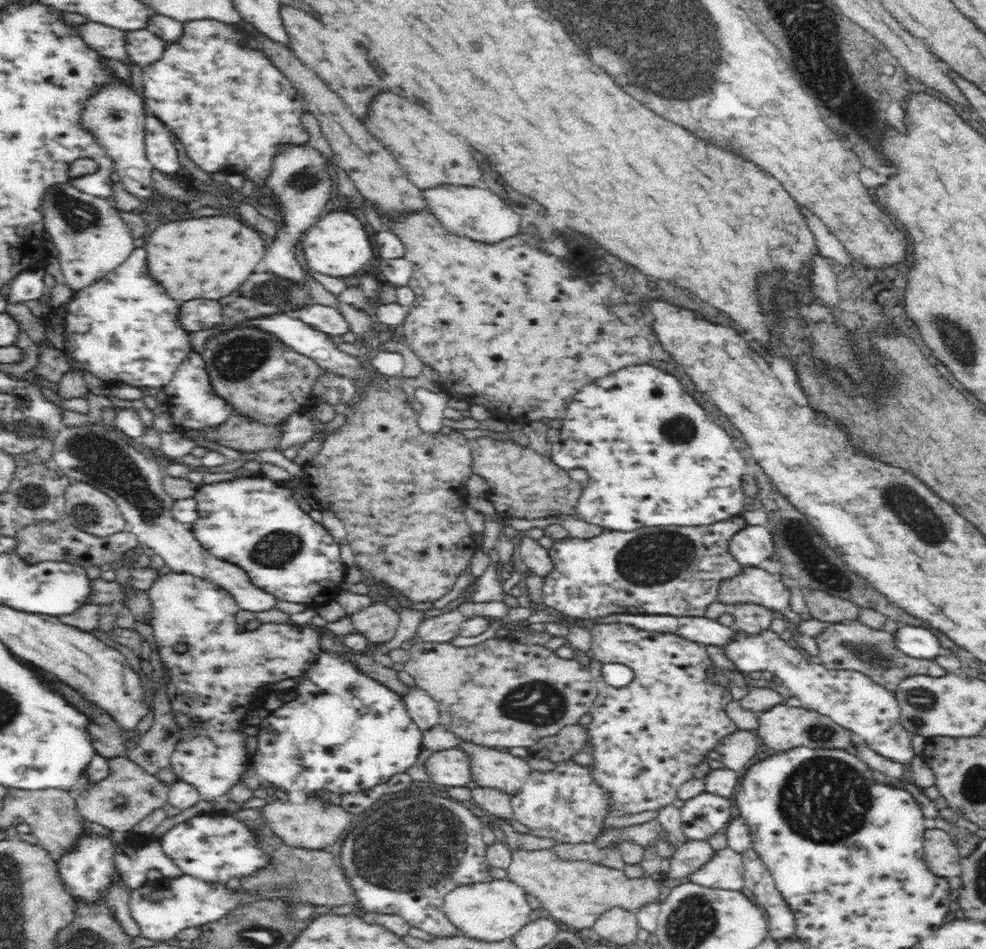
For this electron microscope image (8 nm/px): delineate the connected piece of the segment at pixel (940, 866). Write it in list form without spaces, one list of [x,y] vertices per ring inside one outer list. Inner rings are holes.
[[[928,826],[924,840],[924,860],[928,868],[940,876],[962,876],[962,856],[956,842],[944,832]]]

